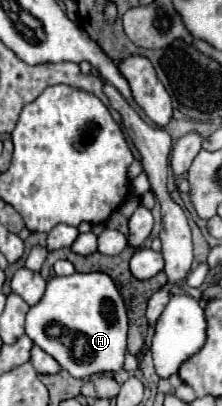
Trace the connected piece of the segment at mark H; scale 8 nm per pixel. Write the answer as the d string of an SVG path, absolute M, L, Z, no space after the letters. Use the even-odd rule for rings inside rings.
M74 273L48 279L42 299L26 315L26 335L50 353L72 377L88 377L102 371L122 371L126 355L128 317L110 277L104 273Z

